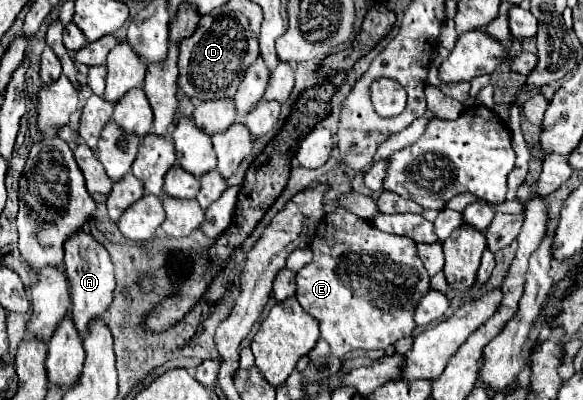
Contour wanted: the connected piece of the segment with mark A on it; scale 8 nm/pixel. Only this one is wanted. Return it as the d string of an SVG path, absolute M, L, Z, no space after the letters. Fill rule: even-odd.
M81 231L81 235L73 235L65 241L65 277L69 281L69 297L71 297L71 319L81 337L89 333L89 323L101 317L113 299L115 275L109 253L97 243L89 233Z

